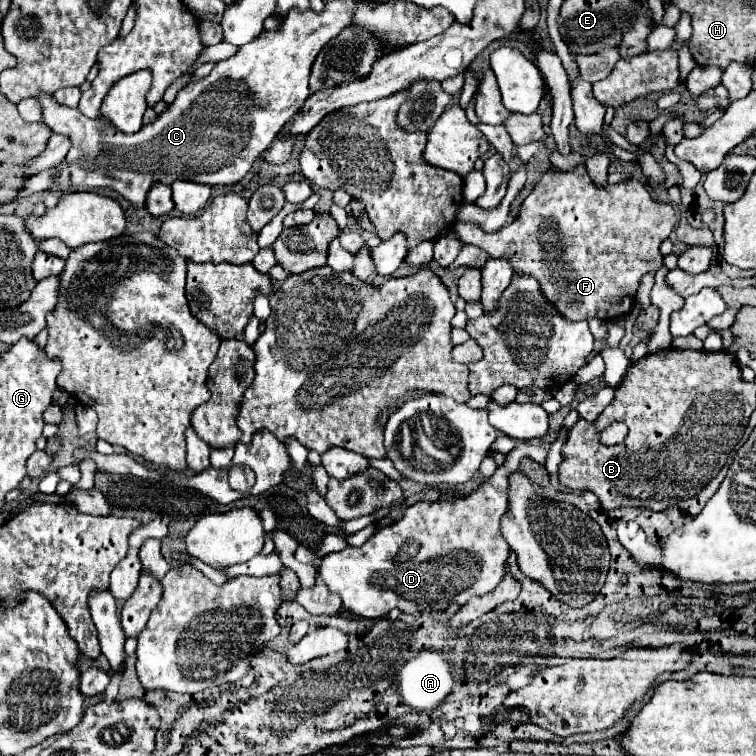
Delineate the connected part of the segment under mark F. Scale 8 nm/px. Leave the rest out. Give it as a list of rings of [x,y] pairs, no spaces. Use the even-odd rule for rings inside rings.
[[[584,165],[574,171],[550,169],[532,189],[516,219],[496,235],[484,235],[472,223],[456,223],[458,239],[472,243],[490,257],[508,255],[516,273],[536,275],[540,289],[568,319],[614,319],[628,315],[640,277],[662,265],[660,243],[676,225],[676,211],[654,201],[648,189],[628,179],[598,187]]]

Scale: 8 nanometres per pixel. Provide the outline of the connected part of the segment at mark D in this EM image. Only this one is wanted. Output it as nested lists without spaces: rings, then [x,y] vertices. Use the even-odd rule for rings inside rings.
[[[542,441],[540,445],[534,446],[528,442],[518,445],[506,455],[504,465],[498,467],[490,479],[486,479],[476,491],[472,491],[472,495],[464,499],[452,503],[450,501],[414,503],[412,507],[406,509],[400,521],[382,527],[364,545],[360,547],[348,545],[342,551],[324,555],[318,567],[318,579],[328,587],[328,591],[342,597],[342,603],[348,611],[366,619],[386,617],[394,607],[398,607],[404,613],[414,613],[418,611],[418,607],[434,607],[434,611],[438,611],[454,603],[464,605],[470,597],[490,593],[504,577],[504,563],[510,555],[510,547],[506,539],[500,535],[500,517],[508,507],[506,499],[508,475],[520,467],[522,457],[529,456],[536,462],[544,464],[550,445],[552,443],[548,441]]]

